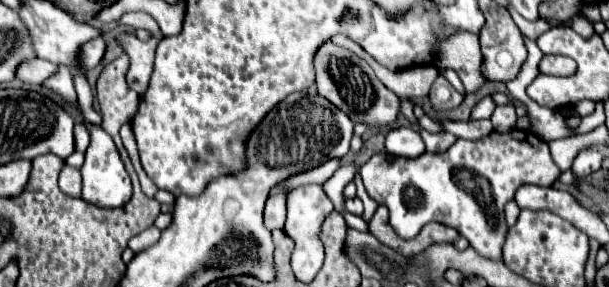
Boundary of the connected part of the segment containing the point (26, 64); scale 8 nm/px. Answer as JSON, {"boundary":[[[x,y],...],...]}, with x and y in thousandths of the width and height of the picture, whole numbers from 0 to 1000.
{"boundary":[[[54,206],[54,213],[38,213],[28,240],[28,268],[41,289],[71,289],[80,261],[87,261],[87,247],[94,247],[94,226],[71,213],[71,206]]]}

